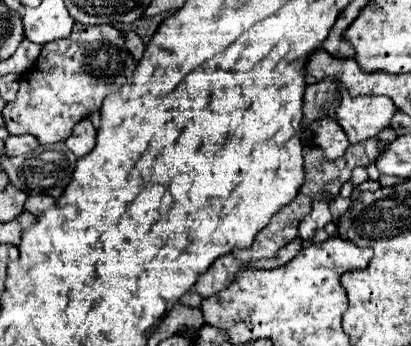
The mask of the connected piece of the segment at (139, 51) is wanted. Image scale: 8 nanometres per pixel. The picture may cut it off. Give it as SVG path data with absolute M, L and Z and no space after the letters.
M125 32L125 38L127 38L127 50L129 50L129 52L133 54L133 58L139 62L141 56L143 56L143 52L145 52L145 44L143 44L141 36L135 34L135 32Z

